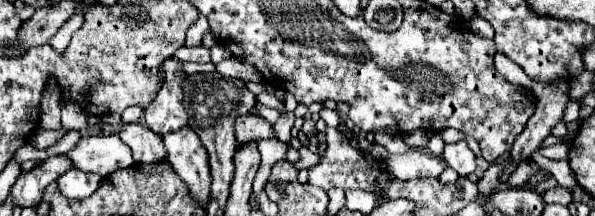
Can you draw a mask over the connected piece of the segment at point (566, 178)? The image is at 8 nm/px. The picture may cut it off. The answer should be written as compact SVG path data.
M535 151L530 155L530 160L536 162L541 169L550 172L558 184L566 189L572 189L578 185L575 175L571 170L568 161L560 160L550 160L541 154L538 151Z

